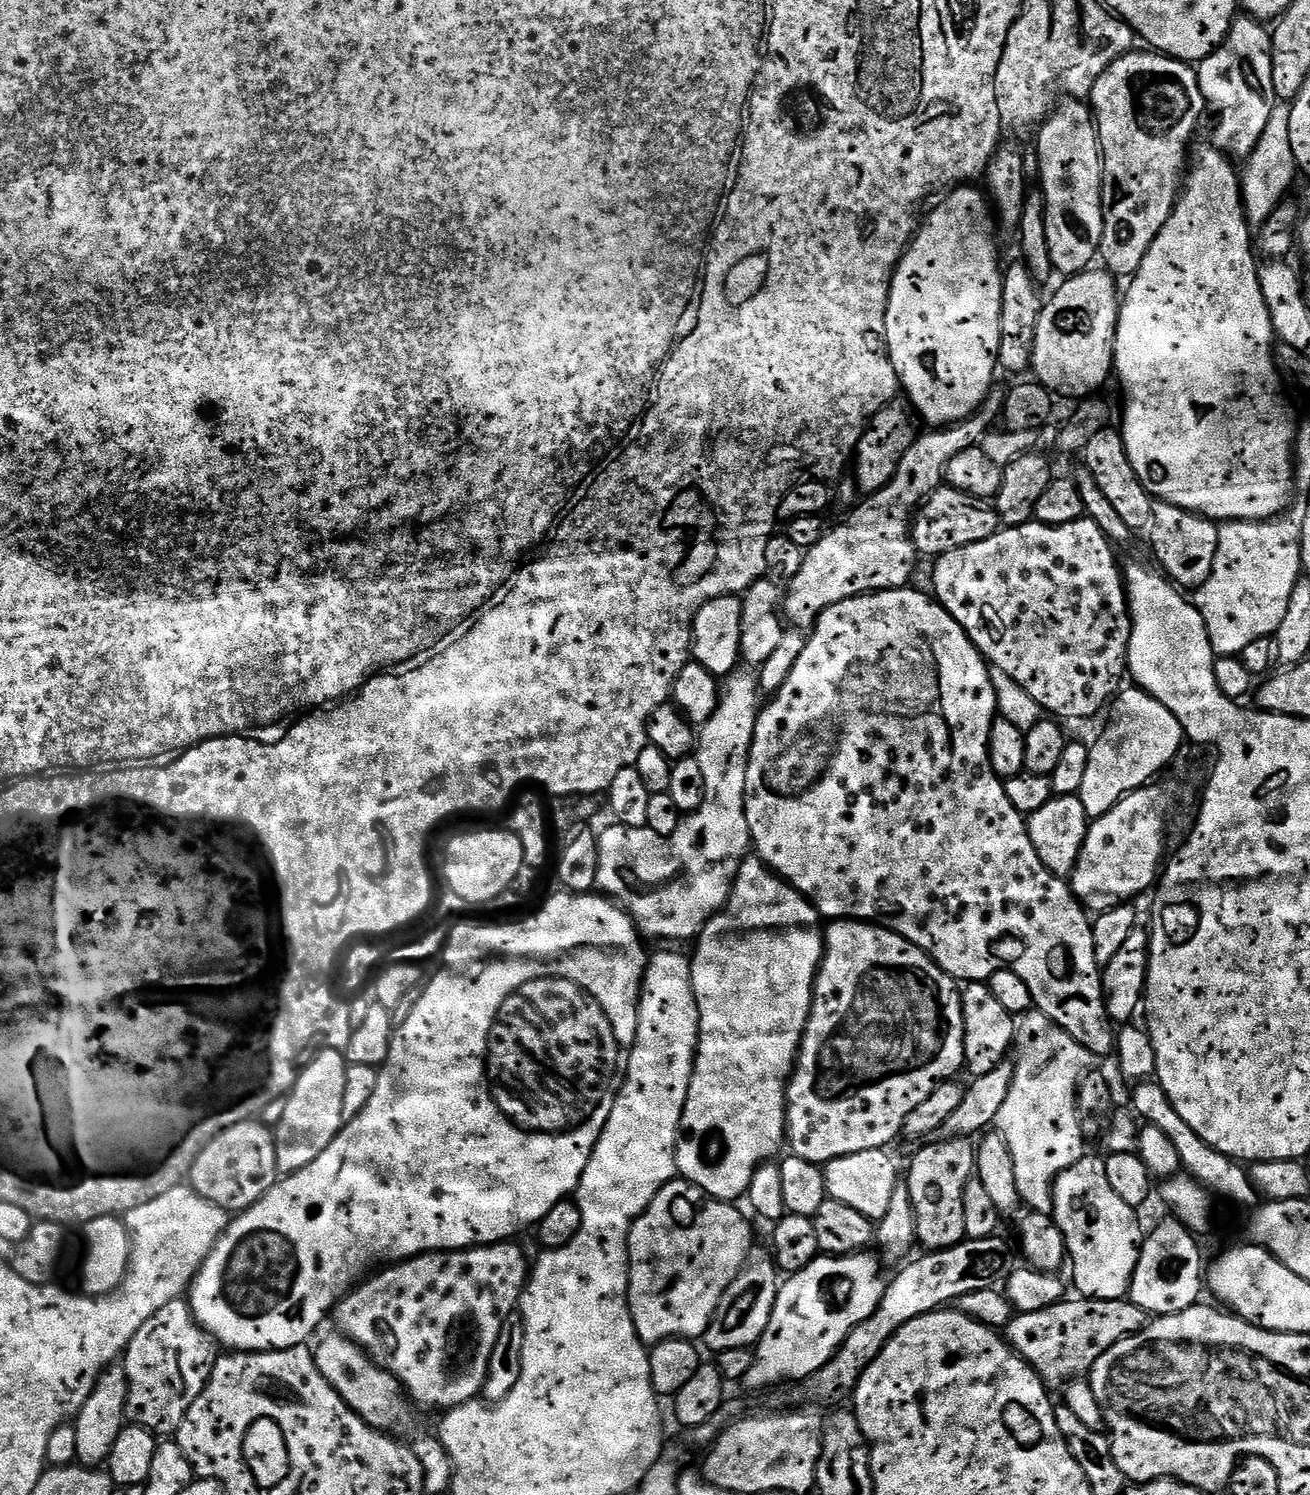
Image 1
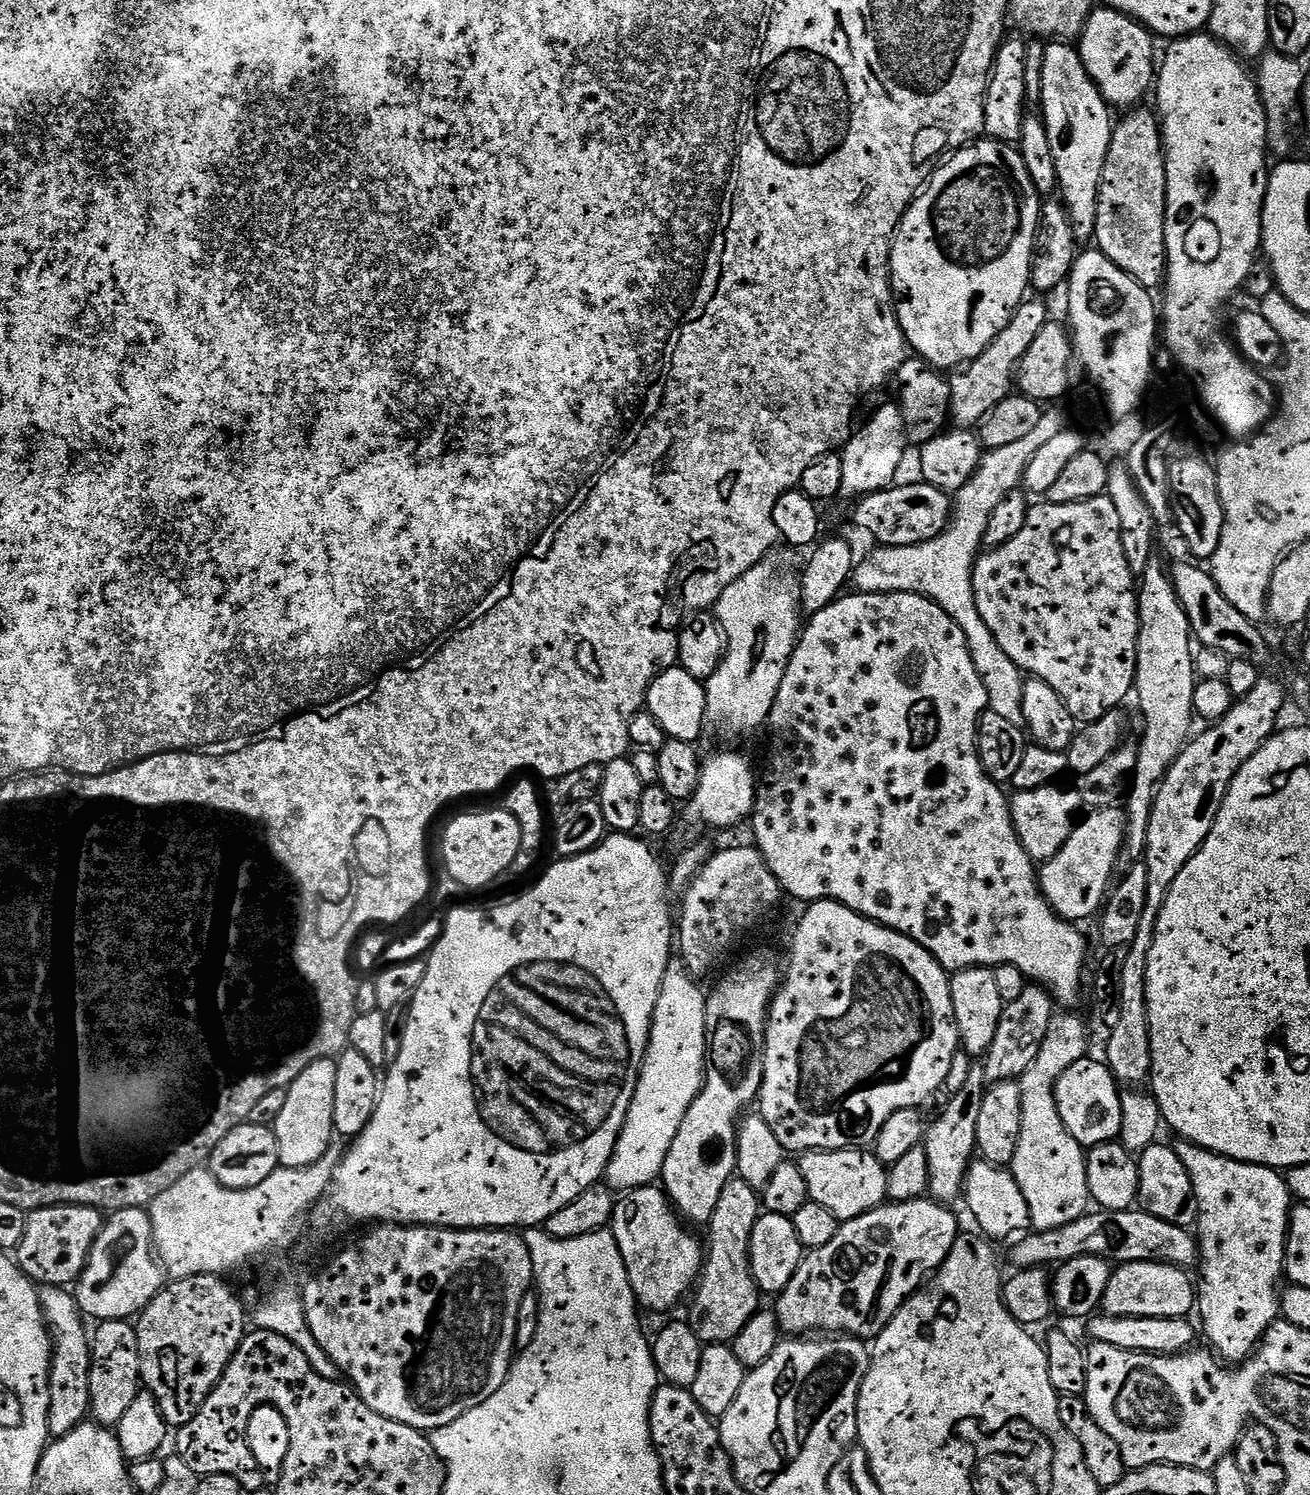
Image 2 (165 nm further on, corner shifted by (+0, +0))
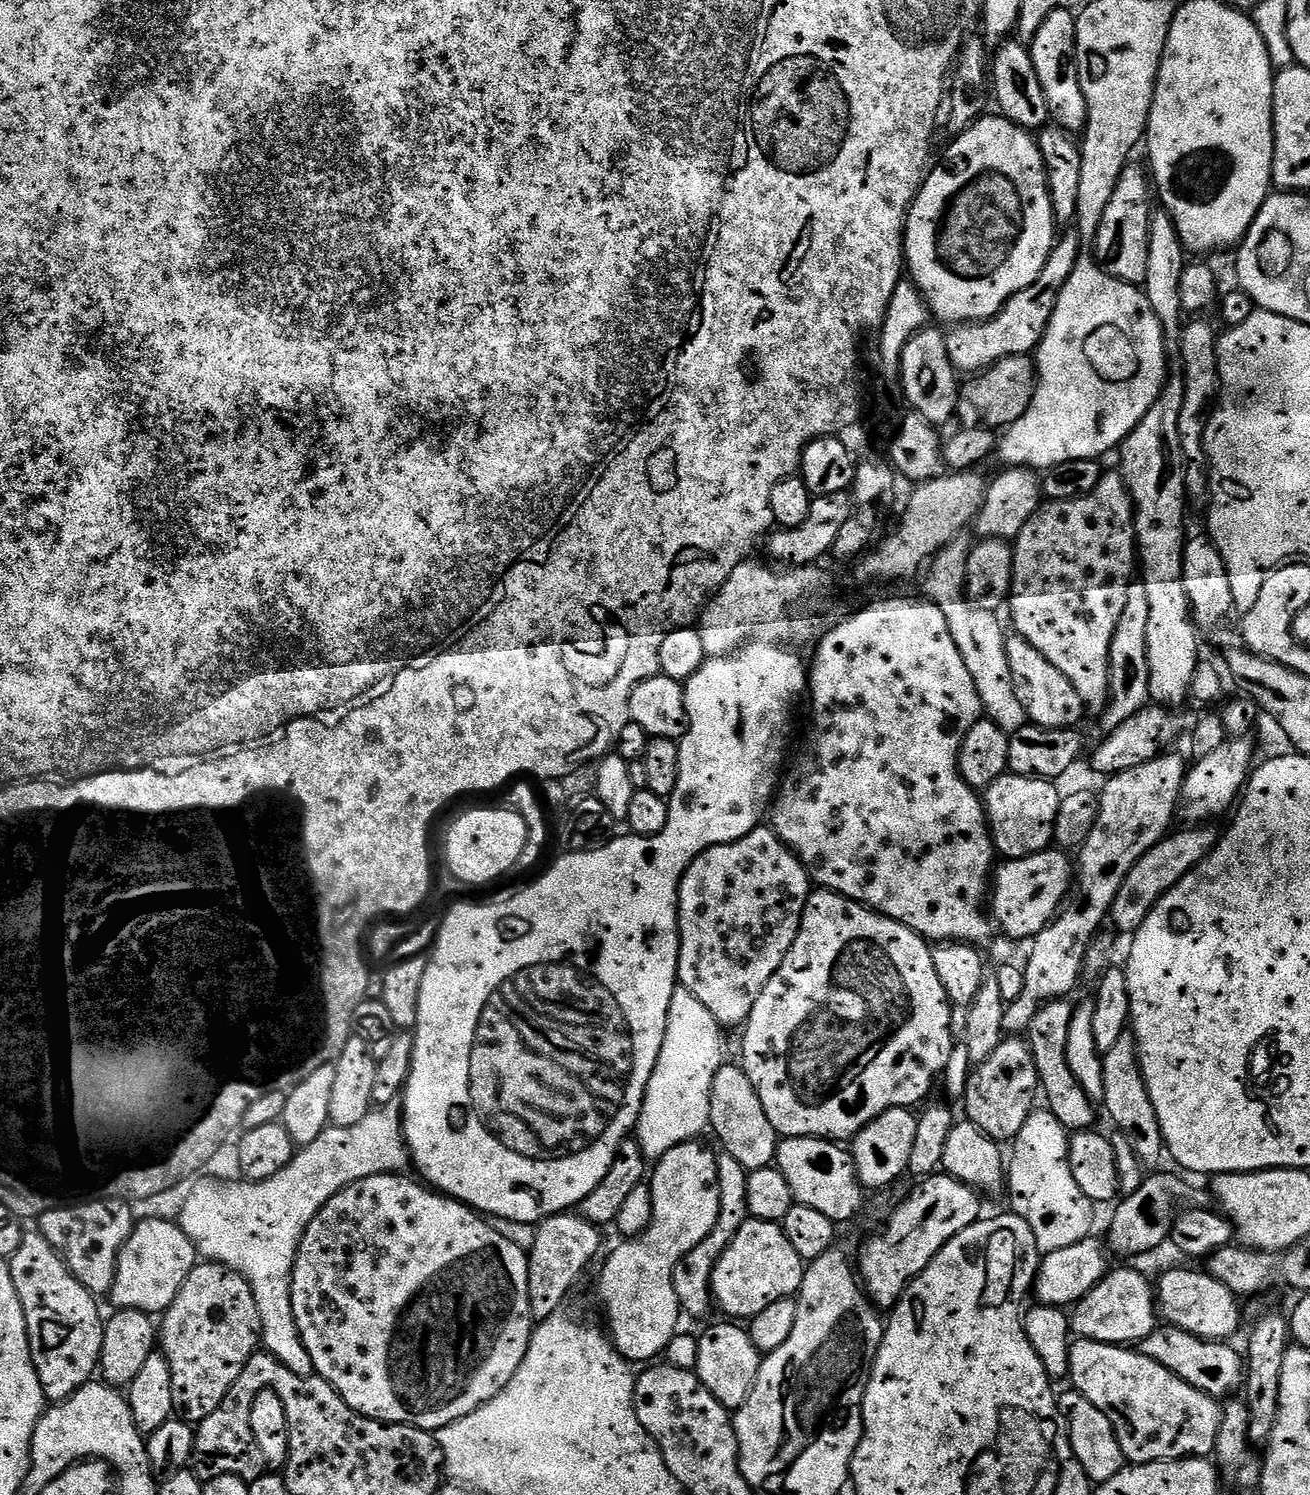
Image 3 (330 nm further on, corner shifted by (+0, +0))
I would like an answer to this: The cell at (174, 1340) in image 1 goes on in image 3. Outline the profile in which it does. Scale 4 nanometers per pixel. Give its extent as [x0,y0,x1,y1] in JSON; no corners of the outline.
[158,1262,264,1426]

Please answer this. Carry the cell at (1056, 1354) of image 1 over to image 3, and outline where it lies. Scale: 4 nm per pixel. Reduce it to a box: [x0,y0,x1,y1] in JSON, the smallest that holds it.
[1138,1326,1246,1398]

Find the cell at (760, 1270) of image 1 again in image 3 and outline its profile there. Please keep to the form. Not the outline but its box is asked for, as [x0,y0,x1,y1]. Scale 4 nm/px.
[672,1154,749,1316]

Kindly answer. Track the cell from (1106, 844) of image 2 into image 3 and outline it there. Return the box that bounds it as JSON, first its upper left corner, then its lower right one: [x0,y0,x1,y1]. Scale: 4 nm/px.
[990,850,1074,941]

